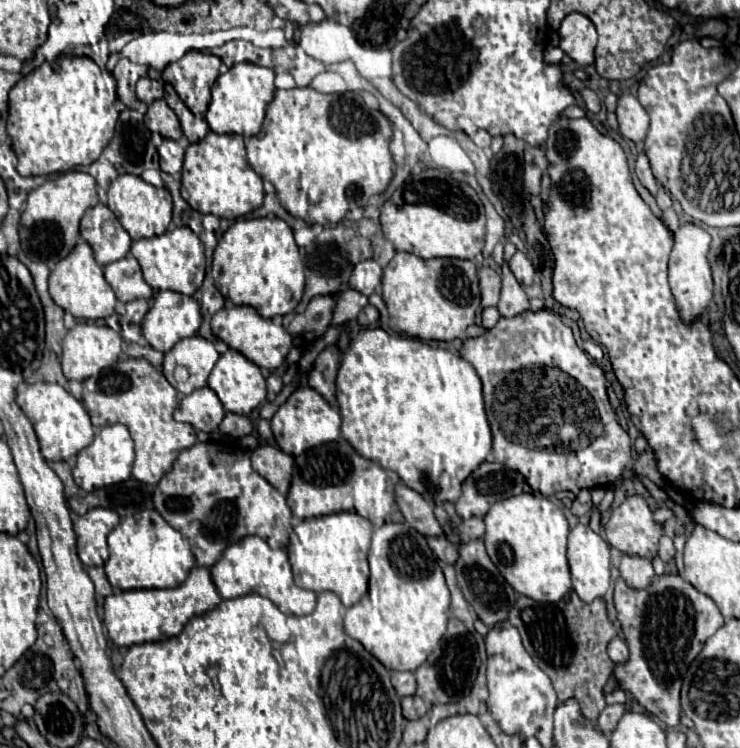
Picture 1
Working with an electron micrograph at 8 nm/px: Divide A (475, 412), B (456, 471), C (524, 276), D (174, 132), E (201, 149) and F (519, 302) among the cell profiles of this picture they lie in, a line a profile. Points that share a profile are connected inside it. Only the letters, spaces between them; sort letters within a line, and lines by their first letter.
A B
C
D
E
F

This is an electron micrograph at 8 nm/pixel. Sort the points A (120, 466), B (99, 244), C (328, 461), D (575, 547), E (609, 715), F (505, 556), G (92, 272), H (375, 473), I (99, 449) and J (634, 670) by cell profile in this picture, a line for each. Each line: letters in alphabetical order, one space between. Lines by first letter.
A I
B
C H
D
E
F
G
J

